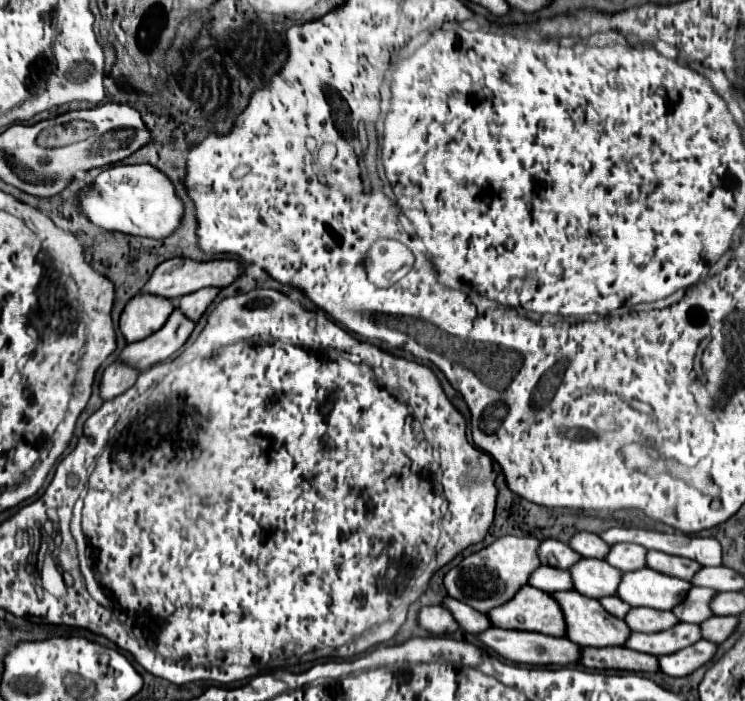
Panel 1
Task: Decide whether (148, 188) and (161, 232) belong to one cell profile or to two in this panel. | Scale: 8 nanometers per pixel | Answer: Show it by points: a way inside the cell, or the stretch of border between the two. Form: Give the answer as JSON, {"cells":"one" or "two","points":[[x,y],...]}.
{"cells":"one","points":[[156,231]]}

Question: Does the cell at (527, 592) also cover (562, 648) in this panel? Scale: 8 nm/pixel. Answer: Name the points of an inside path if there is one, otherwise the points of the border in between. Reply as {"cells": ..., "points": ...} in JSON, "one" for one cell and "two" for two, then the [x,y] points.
{"cells":"two","points":[[491,626],[501,627],[502,629],[533,631],[536,633],[543,633],[544,635],[551,635],[552,637],[565,636]]}

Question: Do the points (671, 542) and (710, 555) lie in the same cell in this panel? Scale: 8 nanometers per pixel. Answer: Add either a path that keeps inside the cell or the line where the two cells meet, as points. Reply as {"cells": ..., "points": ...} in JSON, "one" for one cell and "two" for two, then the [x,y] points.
{"cells":"one","points":[[695,546],[706,548]]}

